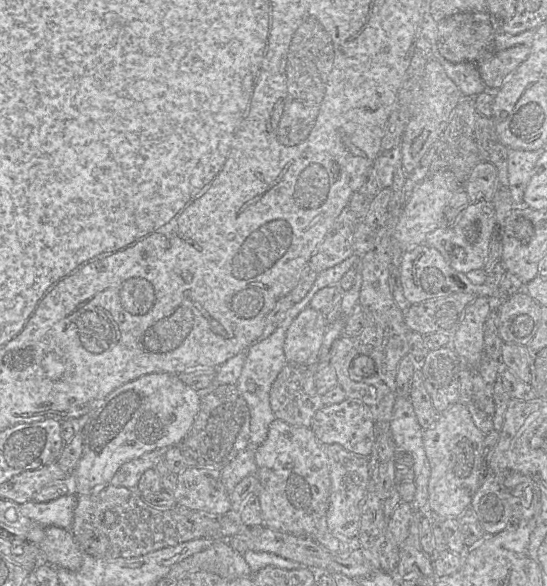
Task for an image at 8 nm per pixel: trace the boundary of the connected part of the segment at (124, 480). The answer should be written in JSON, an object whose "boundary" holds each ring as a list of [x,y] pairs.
{"boundary":[[[161,448],[146,453],[139,458],[123,464],[110,481],[111,486],[136,489],[142,474],[152,469],[157,461],[161,460],[167,448]]]}

